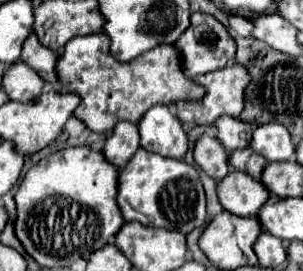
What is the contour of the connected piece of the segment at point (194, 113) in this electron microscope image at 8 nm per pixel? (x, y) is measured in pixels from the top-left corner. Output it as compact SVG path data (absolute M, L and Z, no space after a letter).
M230 63L228 67L222 67L220 71L212 71L208 75L198 75L194 81L206 89L206 95L200 101L178 101L176 103L176 117L182 123L196 121L198 125L212 125L218 117L222 117L222 115L238 117L240 111L244 109L244 91L250 83L250 75L244 65Z

